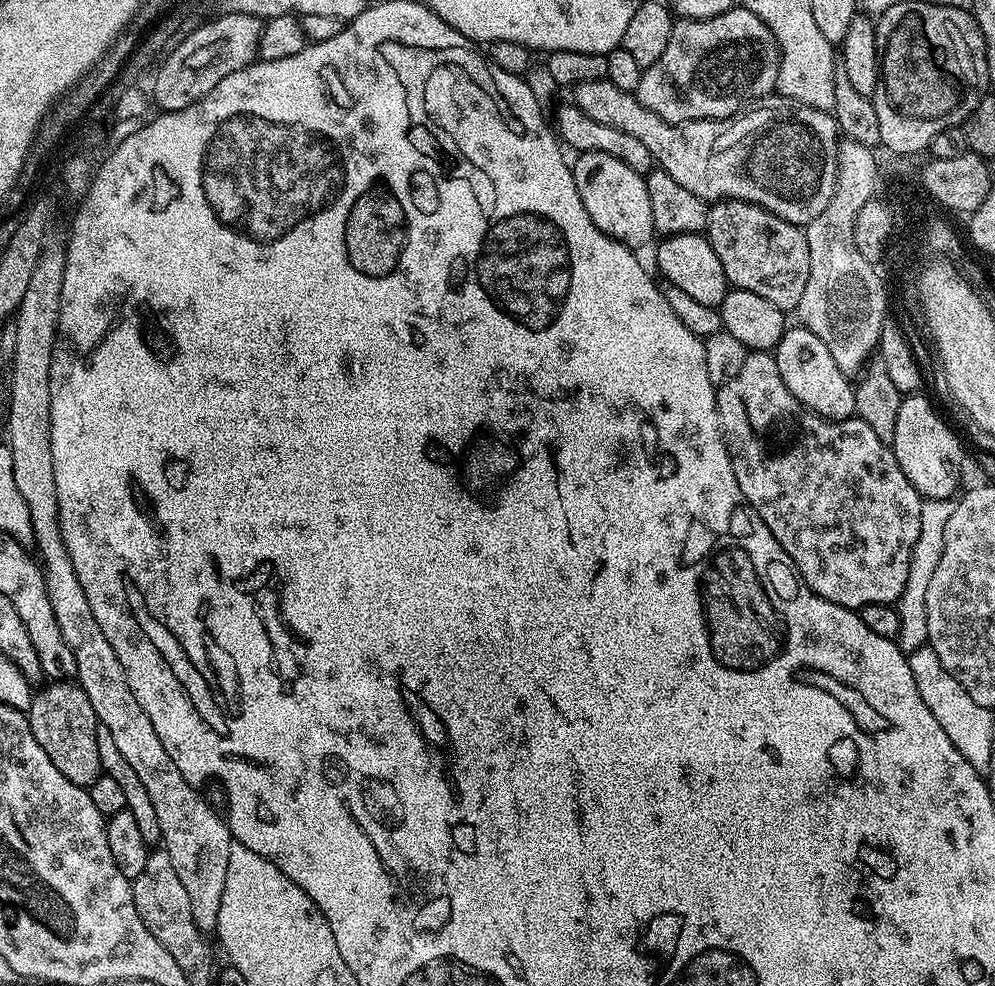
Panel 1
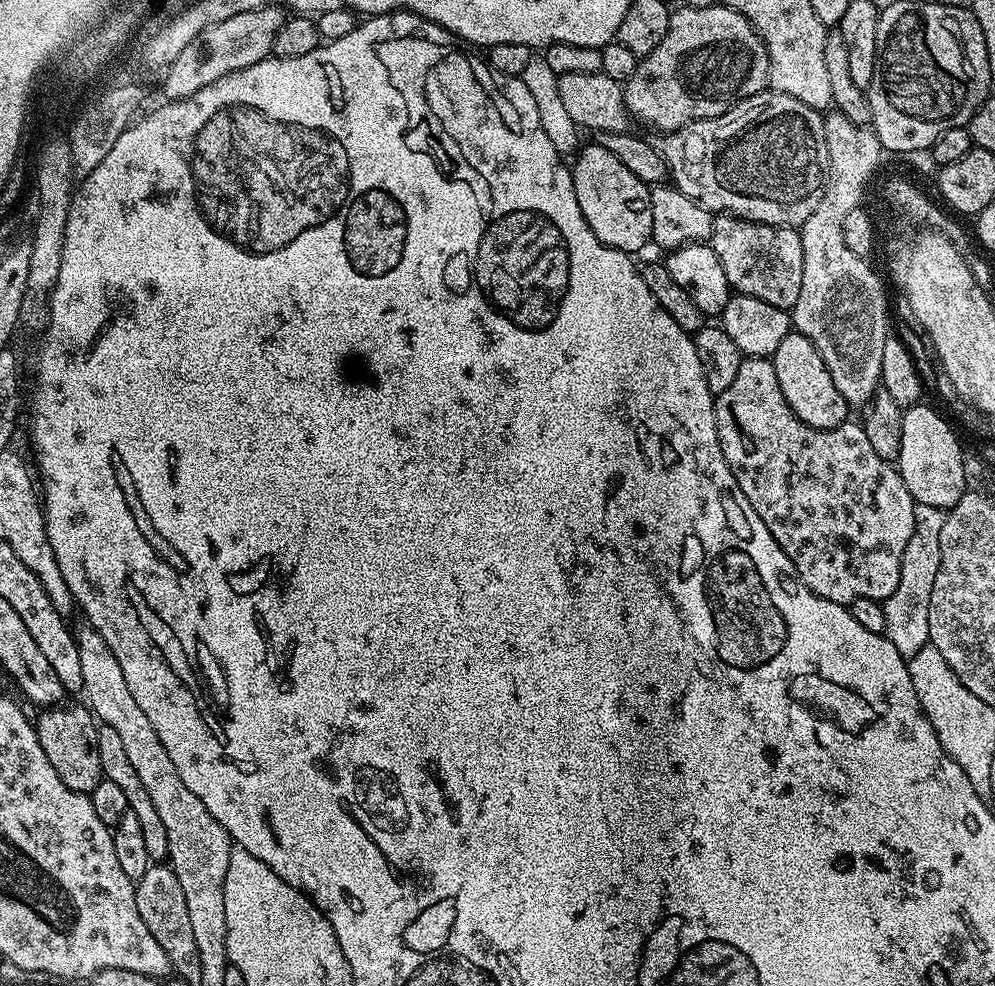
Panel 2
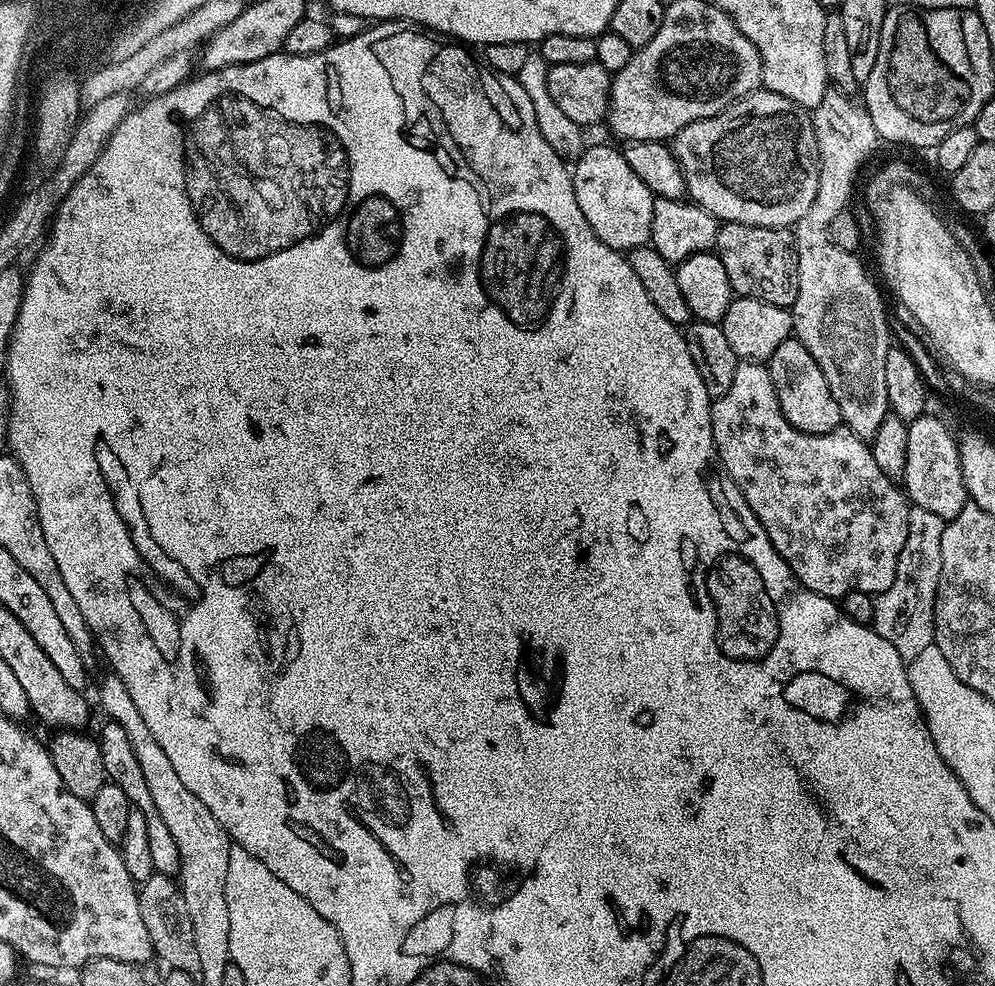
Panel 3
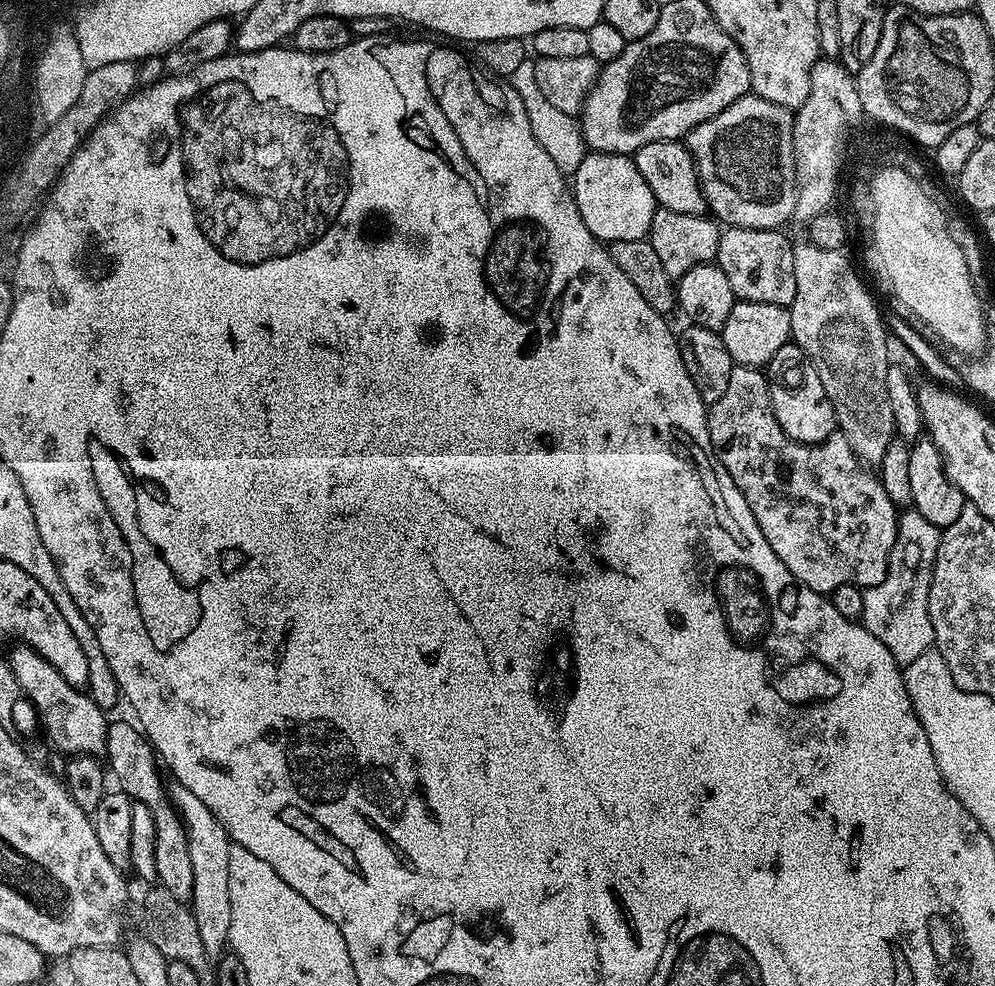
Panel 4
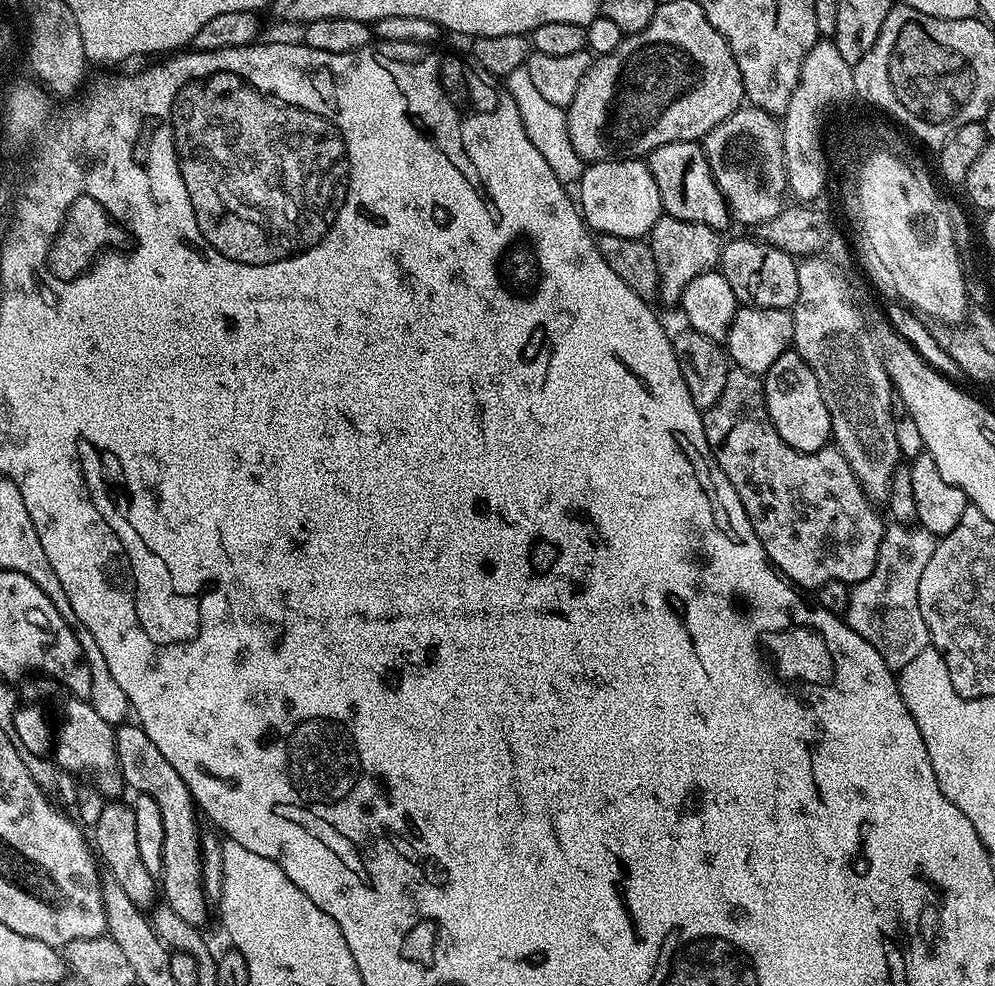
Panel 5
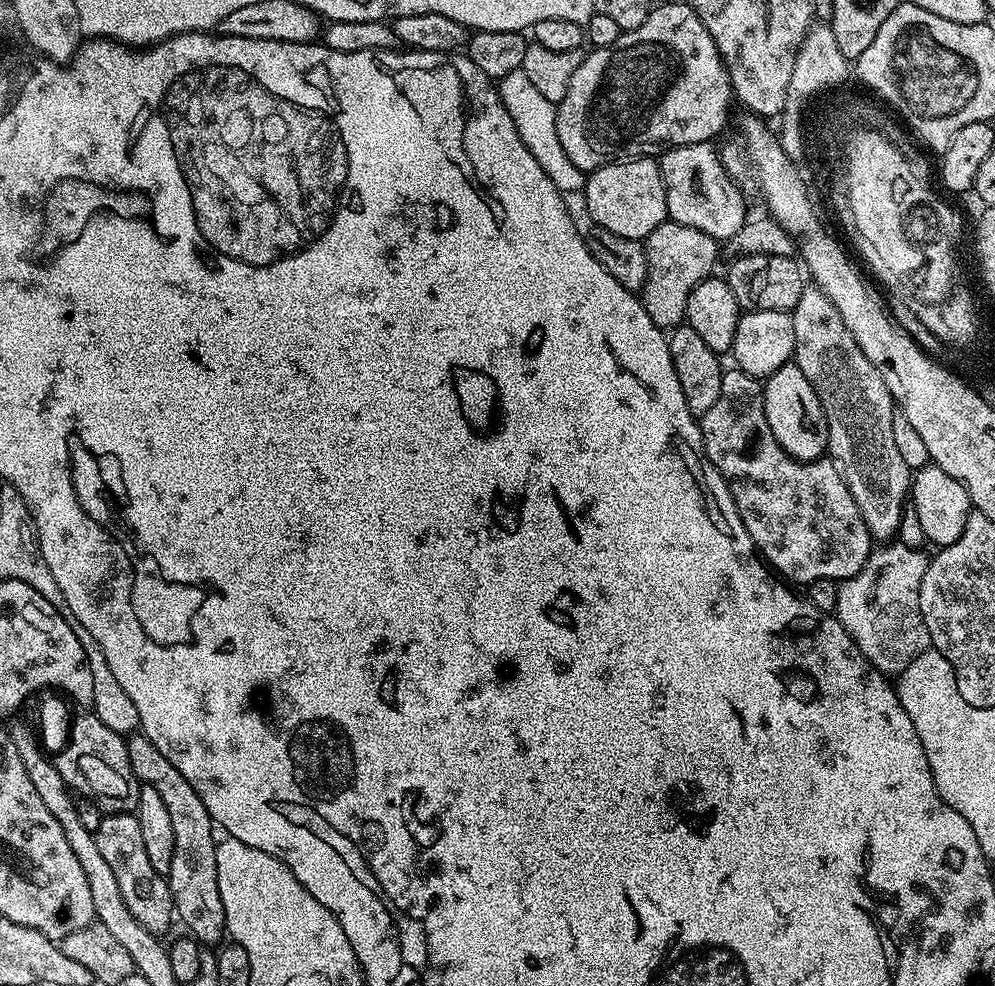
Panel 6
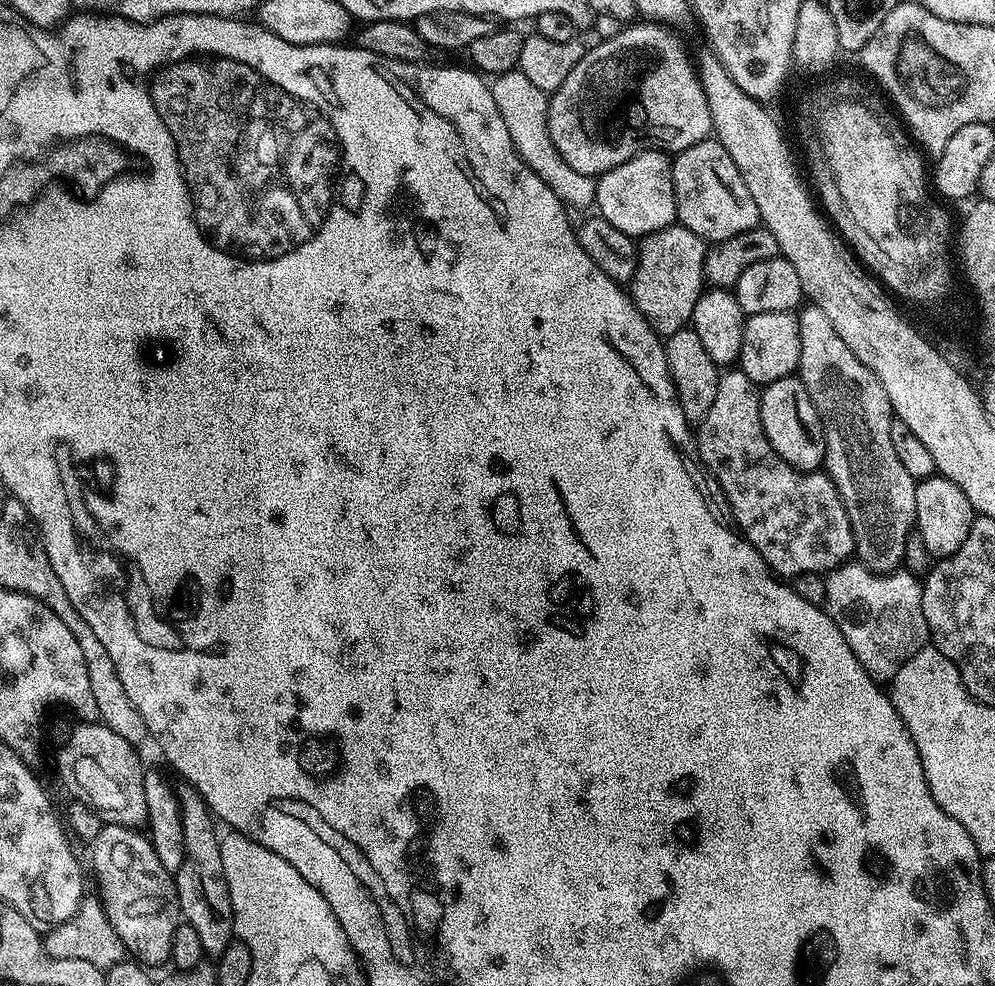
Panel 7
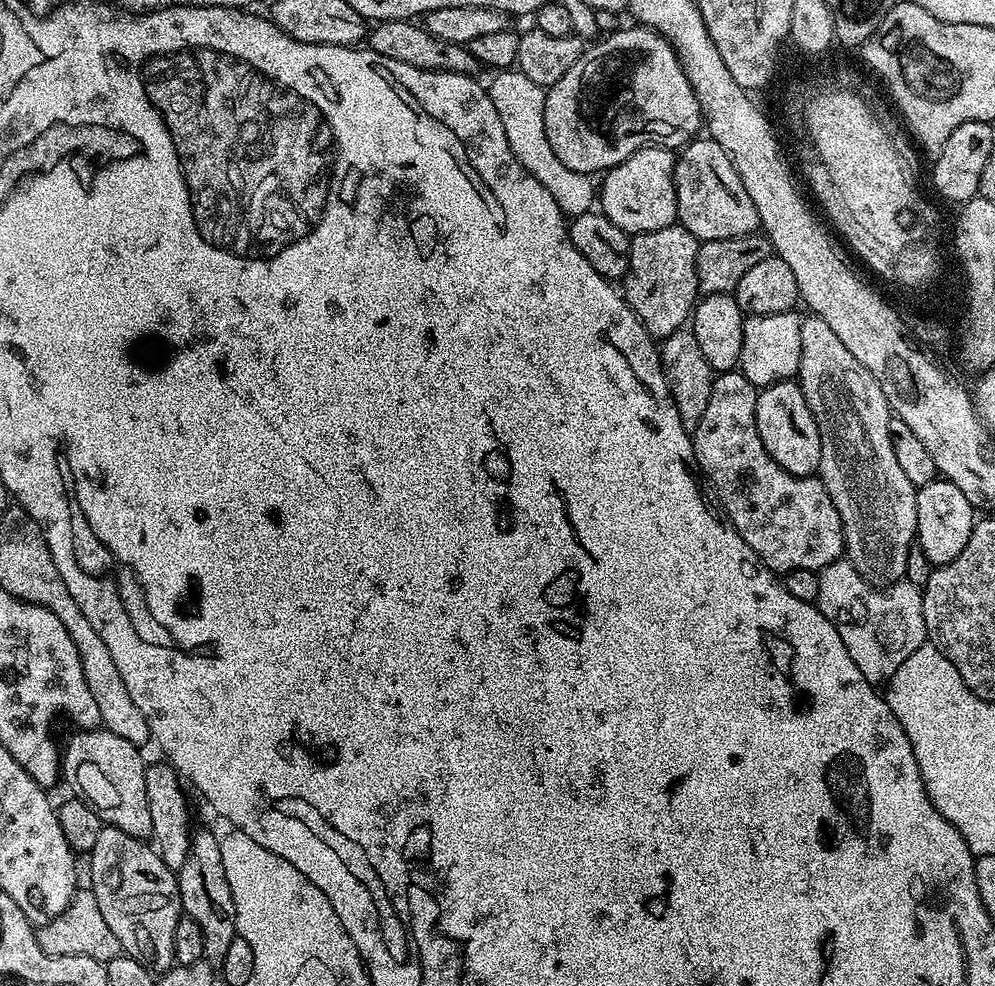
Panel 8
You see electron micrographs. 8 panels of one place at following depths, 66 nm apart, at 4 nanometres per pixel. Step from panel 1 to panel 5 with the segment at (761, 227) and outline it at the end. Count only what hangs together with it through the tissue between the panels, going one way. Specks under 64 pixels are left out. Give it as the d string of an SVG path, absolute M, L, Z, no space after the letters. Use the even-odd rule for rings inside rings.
M732 240L720 250L719 271L723 272L737 305L745 308L792 309L798 298L797 257L786 254L763 240Z

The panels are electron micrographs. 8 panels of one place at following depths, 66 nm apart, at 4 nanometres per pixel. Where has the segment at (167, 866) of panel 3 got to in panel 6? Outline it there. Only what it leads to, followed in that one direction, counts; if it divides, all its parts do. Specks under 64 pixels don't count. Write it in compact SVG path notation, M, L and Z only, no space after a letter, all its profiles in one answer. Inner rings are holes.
M142 734L127 737L130 766L141 785L149 784L158 790L158 798L168 807L170 826L174 826L174 858L166 879L172 895L175 915L185 924L187 935L204 946L216 946L225 939L226 910L222 910L222 894L218 894L218 858L216 857L217 837L212 837L214 825L202 798L170 766L170 758ZM221 939L221 940L220 940ZM220 940L220 941L219 941ZM217 943L217 944L216 944ZM216 944L216 945L212 945Z

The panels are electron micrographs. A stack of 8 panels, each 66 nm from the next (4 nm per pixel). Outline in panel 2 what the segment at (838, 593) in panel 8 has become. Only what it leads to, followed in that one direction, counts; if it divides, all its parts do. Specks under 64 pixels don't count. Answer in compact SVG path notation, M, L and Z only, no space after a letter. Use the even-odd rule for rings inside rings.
M917 504L914 510L914 534L910 534L910 542L906 542L906 550L902 554L902 574L898 578L898 590L883 601L886 614L886 626L883 635L887 636L894 646L898 646L898 654L910 657L918 654L922 646L930 643L930 590L934 590L934 578L940 565L940 547L942 546L942 526L945 509Z

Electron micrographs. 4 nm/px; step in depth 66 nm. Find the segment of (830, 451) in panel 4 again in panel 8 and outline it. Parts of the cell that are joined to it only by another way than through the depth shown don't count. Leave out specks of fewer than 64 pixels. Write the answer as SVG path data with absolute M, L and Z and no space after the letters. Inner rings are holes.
M739 370L719 373L713 379L710 403L702 413L702 422L698 422L695 432L691 433L696 467L702 473L703 479L712 483L712 488L720 499L719 507L722 512L724 507L723 515L732 525L732 529L744 539L750 550L758 554L758 558L762 558L770 571L783 574L790 570L819 570L830 566L845 555L844 531L838 506L834 506L823 480L815 475L790 474L782 470L782 466L778 466L774 458L770 458L766 446L762 446L762 438L756 425L757 395L756 385L751 384Z

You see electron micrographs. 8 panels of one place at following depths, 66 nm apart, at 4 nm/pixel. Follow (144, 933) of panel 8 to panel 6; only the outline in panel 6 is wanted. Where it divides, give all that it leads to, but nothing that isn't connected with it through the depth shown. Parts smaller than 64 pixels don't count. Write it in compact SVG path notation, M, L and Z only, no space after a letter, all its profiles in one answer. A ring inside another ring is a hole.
M113 812L104 814L100 817L100 825L96 833L98 842L98 851L101 852L102 858L106 858L106 863L110 870L114 870L114 879L118 881L118 890L122 890L122 898L126 900L126 907L129 908L130 914L138 920L150 932L164 934L164 931L174 924L174 909L172 907L172 895L170 886L166 879L165 873L154 870L154 865L150 863L150 858L146 858L146 846L142 842L142 826L138 818L131 812Z

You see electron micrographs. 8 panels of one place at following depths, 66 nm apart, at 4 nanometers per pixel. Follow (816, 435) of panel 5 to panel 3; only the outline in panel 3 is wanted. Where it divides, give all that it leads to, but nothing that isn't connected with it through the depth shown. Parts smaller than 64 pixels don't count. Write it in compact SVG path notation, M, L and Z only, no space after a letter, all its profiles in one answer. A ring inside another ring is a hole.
M789 338L782 342L766 363L774 382L774 394L778 394L778 406L782 406L782 414L786 414L790 426L806 434L826 434L841 427L838 402L834 402L834 394L830 394L830 386L826 386L826 374L818 370L818 362L814 362L810 350L806 350L800 340Z

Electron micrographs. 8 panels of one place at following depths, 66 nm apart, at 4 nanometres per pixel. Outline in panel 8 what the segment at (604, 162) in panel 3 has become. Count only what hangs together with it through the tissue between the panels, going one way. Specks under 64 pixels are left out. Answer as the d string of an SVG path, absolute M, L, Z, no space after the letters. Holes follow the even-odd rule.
M650 147L638 150L618 166L603 173L604 185L598 188L598 204L605 216L624 232L635 234L662 230L677 223L674 170L676 156L667 148Z

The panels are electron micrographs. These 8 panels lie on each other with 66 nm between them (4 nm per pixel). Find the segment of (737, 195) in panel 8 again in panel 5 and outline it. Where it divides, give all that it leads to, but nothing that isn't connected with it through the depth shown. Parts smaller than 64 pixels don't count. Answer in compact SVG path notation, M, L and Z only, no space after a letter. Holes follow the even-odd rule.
M679 140L666 146L658 146L653 152L648 153L646 163L650 174L654 174L654 182L658 182L661 209L674 218L682 218L686 222L702 222L706 226L717 230L724 230L730 224L728 203L724 200L722 190L718 190L714 174L708 165L708 159L703 147L690 140Z

